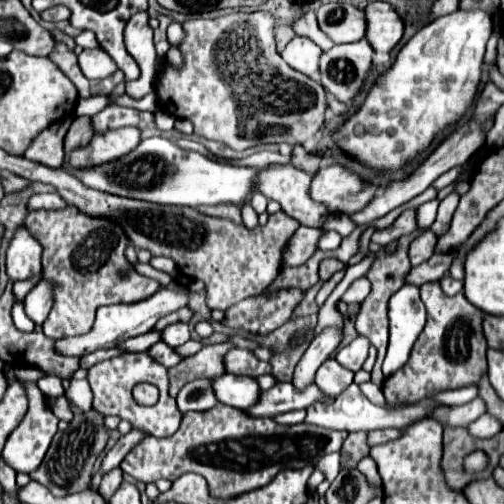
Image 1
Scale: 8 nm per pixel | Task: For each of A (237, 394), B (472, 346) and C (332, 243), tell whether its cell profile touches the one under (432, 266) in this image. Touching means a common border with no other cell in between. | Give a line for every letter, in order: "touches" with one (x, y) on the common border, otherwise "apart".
A: apart
B: touches (429, 282)
C: apart

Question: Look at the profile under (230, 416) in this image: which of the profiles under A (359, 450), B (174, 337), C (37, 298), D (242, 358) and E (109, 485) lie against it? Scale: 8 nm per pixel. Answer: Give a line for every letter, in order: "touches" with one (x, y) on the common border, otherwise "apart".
A: touches (343, 442)
B: apart
C: apart
D: apart
E: touches (122, 471)

